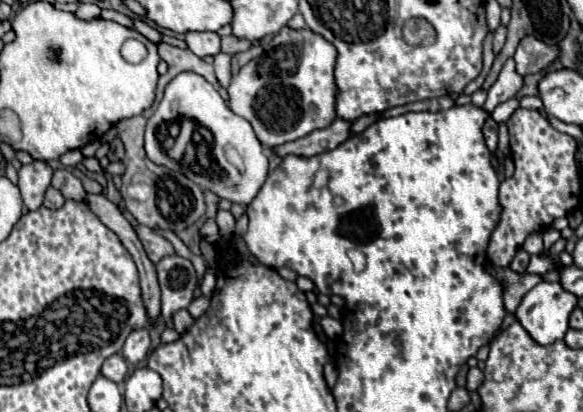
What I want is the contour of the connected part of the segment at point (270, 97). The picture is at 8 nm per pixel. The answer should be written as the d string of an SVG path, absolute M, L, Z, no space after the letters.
M283 26L269 42L261 58L247 62L233 76L229 108L251 122L263 148L273 148L307 136L317 128L327 128L335 120L335 66L337 50L321 34L309 28L293 30Z

